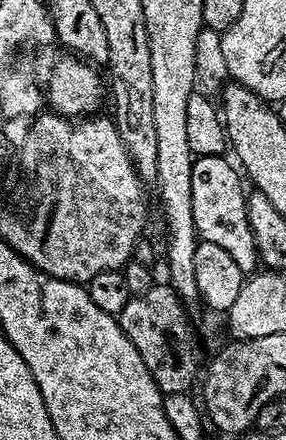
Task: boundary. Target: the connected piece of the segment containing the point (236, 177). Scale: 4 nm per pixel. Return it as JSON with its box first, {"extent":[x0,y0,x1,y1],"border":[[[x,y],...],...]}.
{"extent":[191,154,259,276],"border":[[[216,154],[215,156],[200,156],[194,161],[191,172],[193,219],[198,235],[204,241],[219,244],[219,248],[224,248],[230,254],[231,260],[239,264],[242,275],[249,276],[258,269],[259,253],[253,229],[249,223],[246,183],[238,167],[232,161],[229,163],[227,159],[228,157]]]}

